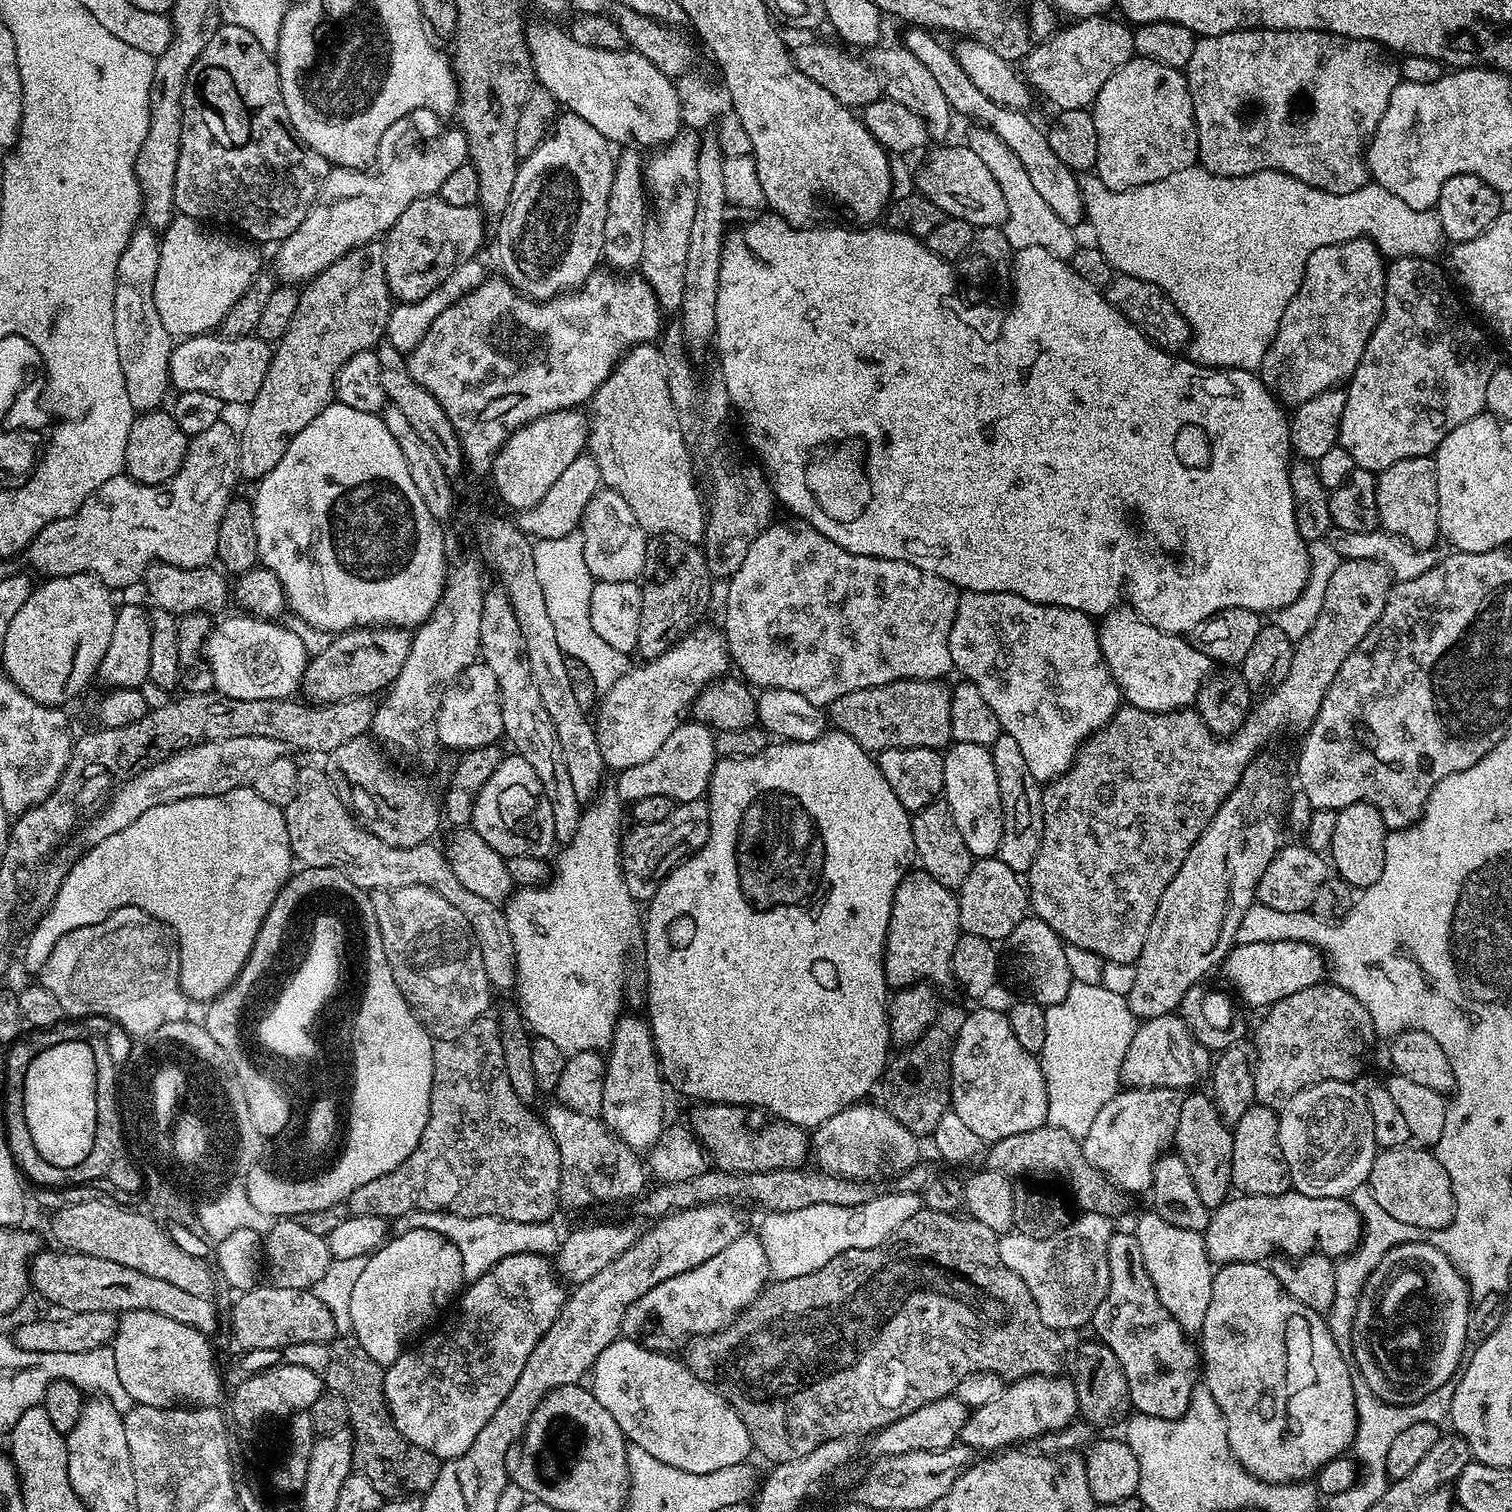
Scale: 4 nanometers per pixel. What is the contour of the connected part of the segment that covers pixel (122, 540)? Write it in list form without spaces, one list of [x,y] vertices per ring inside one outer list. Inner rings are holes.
[[[227,422],[210,426],[202,434],[191,437],[186,450],[186,458],[174,474],[164,484],[140,484],[126,474],[121,474],[102,482],[74,514],[61,520],[50,522],[31,540],[26,549],[26,557],[32,563],[33,573],[41,572],[41,577],[69,576],[70,574],[90,574],[96,576],[109,589],[124,588],[143,577],[149,564],[162,563],[183,568],[206,568],[216,560],[218,546],[218,526],[228,509],[228,501],[233,499],[238,481],[238,454],[240,442],[237,433]]]

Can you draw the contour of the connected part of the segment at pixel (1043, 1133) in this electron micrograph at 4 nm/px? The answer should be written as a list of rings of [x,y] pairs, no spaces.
[[[1045,1126],[1038,1130],[1030,1130],[1026,1134],[1010,1134],[1010,1138],[993,1140],[987,1145],[983,1160],[983,1167],[1009,1178],[1037,1176],[1040,1179],[1037,1181],[1044,1182],[1049,1176],[1052,1180],[1061,1180],[1068,1187],[1067,1195],[1074,1204],[1076,1199],[1081,1213],[1093,1212],[1116,1218],[1128,1204],[1129,1197],[1115,1184],[1108,1183],[1107,1178],[1098,1169],[1090,1166],[1090,1162],[1086,1162],[1083,1147],[1078,1143],[1077,1137],[1066,1134],[1066,1130]]]

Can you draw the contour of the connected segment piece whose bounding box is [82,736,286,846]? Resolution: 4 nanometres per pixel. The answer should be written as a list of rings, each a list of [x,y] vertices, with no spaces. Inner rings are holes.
[[[245,736],[202,742],[198,746],[176,752],[170,758],[150,765],[137,776],[127,777],[111,793],[107,803],[83,825],[85,845],[97,844],[110,834],[118,834],[118,830],[126,830],[134,818],[146,814],[146,810],[159,804],[199,796],[221,796],[235,788],[247,788],[252,785],[254,778],[258,778],[258,774],[262,774],[265,766],[270,766],[270,762],[275,762],[285,754],[286,745],[274,738]]]

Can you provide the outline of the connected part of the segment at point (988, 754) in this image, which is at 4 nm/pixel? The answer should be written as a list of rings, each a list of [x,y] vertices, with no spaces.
[[[974,742],[953,743],[944,752],[944,791],[943,799],[948,801],[950,814],[954,814],[954,822],[966,841],[966,850],[970,850],[973,858],[996,856],[1002,842],[1004,829],[1004,811],[1002,810],[1002,794],[998,794],[998,774],[994,774],[994,758],[992,749],[987,744]]]

